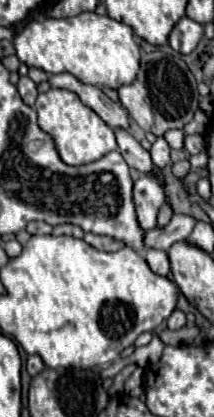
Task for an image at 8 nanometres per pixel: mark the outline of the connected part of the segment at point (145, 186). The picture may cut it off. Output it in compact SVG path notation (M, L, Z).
M141 176L133 185L133 201L141 228L143 230L157 228L157 214L159 208L165 204L161 184L149 176Z

